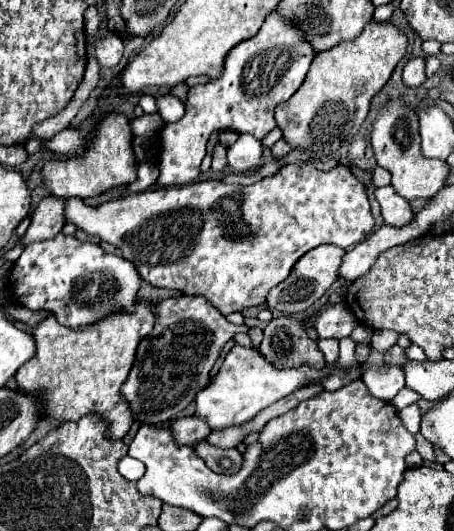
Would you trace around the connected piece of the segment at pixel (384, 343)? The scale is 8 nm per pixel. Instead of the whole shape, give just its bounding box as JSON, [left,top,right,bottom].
[371,330,397,352]

